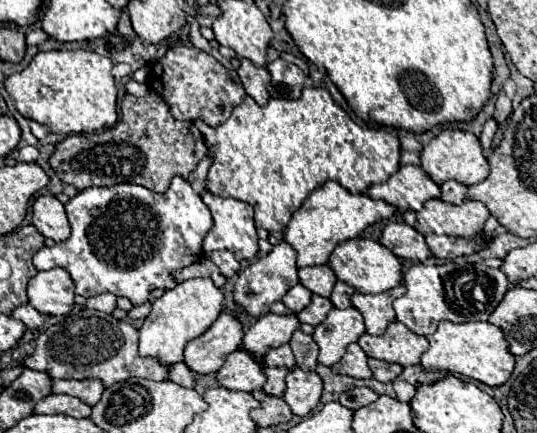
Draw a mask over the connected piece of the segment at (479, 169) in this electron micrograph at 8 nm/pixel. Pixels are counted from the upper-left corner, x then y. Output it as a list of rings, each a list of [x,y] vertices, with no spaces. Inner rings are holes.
[[[444,128],[436,138],[430,140],[428,146],[424,146],[422,164],[420,166],[438,184],[454,178],[454,180],[460,180],[462,184],[470,186],[470,184],[486,180],[486,176],[490,174],[490,164],[488,164],[488,160],[484,156],[480,140],[472,132],[450,130],[450,128]]]

